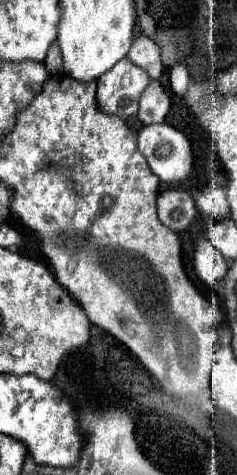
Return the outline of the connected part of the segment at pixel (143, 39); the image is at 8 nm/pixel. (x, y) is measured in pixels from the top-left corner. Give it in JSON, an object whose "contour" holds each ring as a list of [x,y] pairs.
{"contour":[[[137,35],[133,39],[133,45],[131,45],[129,53],[127,53],[127,59],[131,59],[135,65],[143,67],[151,75],[151,79],[159,79],[161,73],[163,73],[159,47],[147,35]]]}

